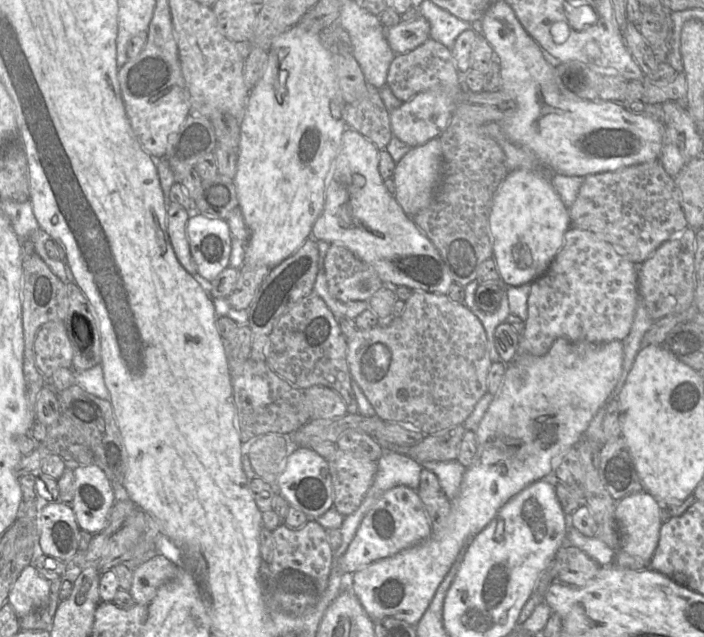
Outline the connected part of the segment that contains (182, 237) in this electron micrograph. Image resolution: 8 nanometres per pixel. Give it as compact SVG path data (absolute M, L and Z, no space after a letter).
M169 202L167 209L167 231L170 243L183 268L194 276L197 282L205 289L210 291L210 282L203 279L197 273L196 264L191 256L190 245L187 237L187 222L189 214L182 206Z

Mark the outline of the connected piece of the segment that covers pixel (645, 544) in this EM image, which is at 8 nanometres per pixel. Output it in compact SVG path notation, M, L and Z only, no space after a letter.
M641 491L616 503L615 519L620 535L618 551L651 561L662 525L656 499L647 491Z

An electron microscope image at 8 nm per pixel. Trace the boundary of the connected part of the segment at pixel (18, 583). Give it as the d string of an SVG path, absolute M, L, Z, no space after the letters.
M26 566L18 576L8 595L18 619L44 608L50 597L50 584L37 569Z

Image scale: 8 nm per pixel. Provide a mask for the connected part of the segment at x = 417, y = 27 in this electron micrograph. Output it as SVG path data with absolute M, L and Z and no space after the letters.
M420 16L412 22L400 22L385 28L385 37L396 55L404 54L430 38L430 24L425 17Z

